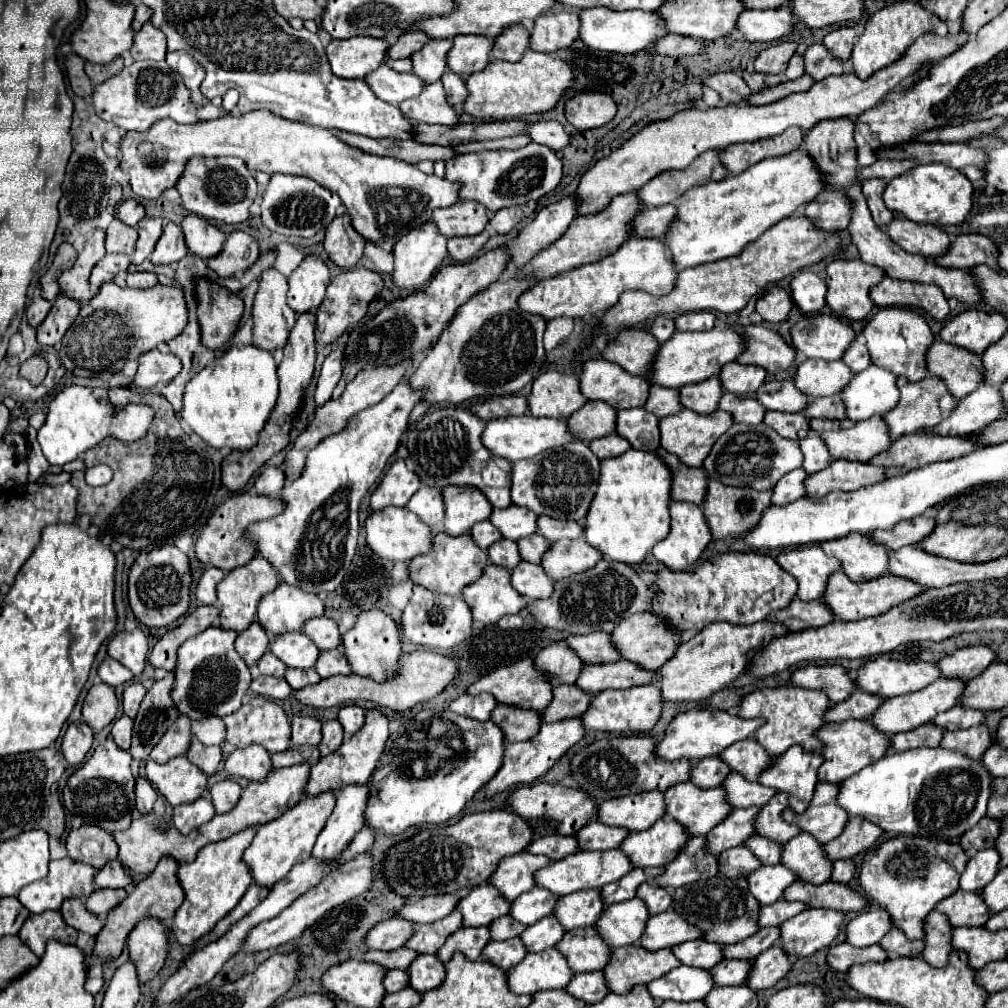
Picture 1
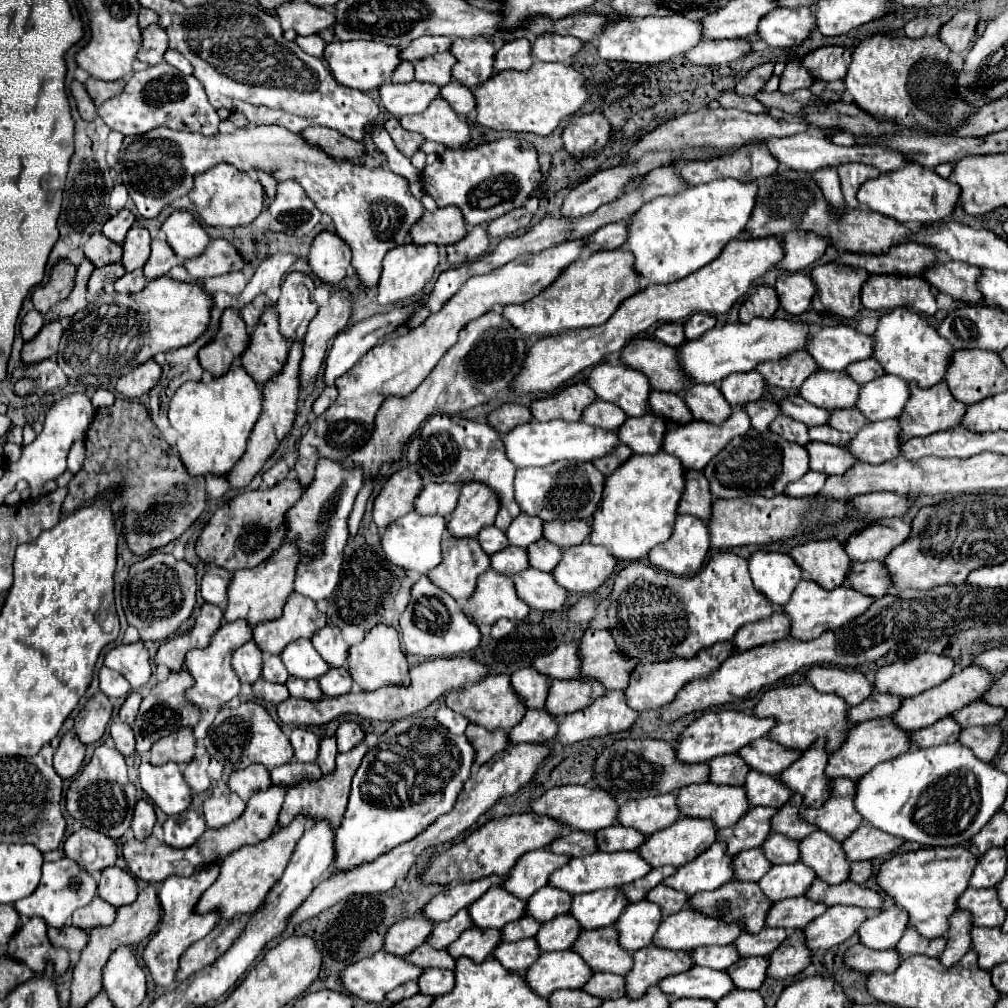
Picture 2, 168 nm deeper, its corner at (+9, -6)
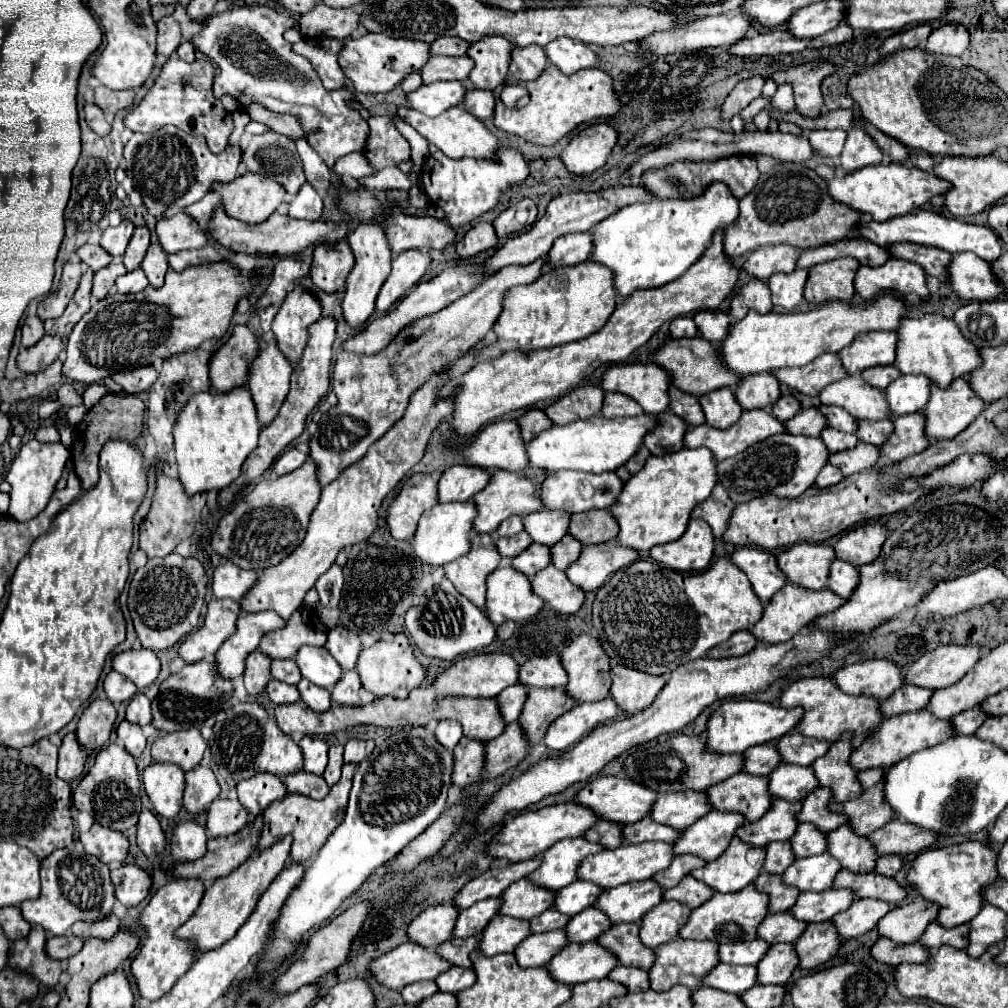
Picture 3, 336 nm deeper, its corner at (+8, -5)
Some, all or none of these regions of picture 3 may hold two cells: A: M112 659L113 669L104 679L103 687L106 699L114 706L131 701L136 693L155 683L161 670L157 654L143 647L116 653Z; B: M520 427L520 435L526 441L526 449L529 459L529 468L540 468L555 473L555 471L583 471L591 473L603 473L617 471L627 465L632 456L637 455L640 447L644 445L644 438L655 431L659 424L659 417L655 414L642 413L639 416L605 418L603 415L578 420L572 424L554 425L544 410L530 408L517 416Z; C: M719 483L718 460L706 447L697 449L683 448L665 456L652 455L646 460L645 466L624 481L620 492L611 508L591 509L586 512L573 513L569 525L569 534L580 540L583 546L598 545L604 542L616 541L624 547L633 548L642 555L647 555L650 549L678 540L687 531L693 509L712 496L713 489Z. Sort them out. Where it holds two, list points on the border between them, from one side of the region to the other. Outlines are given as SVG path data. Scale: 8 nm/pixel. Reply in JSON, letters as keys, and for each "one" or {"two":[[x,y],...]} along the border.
{"A":{"two":[[112,669],[124,675],[139,691]]},"B":{"two":[[553,425],[541,431],[526,443]]},"C":{"two":[[610,508],[610,512],[618,524],[615,535],[616,540]]}}

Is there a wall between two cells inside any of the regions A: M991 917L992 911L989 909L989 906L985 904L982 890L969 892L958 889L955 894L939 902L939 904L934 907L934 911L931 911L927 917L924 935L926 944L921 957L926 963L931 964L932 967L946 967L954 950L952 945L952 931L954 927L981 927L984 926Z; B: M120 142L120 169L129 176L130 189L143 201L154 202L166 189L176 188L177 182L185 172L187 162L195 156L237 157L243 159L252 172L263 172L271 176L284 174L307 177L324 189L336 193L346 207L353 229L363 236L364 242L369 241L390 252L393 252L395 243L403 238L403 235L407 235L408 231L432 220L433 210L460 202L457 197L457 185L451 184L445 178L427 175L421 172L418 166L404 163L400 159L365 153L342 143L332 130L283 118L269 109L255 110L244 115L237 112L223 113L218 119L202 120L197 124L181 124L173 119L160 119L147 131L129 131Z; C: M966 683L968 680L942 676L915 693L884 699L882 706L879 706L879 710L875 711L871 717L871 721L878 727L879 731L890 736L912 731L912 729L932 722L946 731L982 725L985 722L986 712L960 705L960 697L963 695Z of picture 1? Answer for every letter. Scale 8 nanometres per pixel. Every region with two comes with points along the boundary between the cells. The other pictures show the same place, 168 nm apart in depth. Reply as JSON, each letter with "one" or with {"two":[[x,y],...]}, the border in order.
{"A":{"two":[[934,910],[942,911],[954,926]]},"B":"one","C":{"two":[[959,704],[957,703],[939,712],[932,719],[933,721]]}}

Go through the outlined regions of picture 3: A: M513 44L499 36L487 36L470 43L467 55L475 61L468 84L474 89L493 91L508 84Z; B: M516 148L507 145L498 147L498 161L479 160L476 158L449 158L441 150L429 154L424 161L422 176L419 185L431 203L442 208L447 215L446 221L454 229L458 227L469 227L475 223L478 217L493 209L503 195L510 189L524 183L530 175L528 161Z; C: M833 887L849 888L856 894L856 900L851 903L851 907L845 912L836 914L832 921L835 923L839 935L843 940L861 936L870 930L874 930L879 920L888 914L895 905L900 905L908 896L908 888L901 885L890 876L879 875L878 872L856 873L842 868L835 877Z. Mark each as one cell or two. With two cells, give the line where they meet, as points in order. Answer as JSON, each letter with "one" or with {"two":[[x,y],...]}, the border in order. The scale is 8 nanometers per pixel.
{"A":"one","B":"one","C":{"two":[[857,898],[874,897],[876,899],[884,899],[893,907]]}}

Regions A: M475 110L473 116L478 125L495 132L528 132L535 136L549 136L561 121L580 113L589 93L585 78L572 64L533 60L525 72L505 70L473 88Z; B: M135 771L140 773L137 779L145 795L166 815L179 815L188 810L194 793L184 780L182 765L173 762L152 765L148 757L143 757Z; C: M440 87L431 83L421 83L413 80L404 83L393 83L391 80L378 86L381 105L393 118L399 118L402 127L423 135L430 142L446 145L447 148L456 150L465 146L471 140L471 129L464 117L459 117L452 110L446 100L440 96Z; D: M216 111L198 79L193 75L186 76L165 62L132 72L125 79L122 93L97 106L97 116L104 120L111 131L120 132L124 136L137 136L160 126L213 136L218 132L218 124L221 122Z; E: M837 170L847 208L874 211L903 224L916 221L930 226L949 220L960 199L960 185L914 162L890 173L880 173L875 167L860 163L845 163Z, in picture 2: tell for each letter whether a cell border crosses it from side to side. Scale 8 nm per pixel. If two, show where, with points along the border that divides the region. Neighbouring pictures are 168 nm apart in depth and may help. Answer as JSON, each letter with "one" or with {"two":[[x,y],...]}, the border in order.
{"A":"one","B":"one","C":{"two":[[438,96],[424,110],[414,114],[406,114],[399,118]]},"D":"one","E":{"two":[[881,174],[875,178],[868,179],[857,191],[857,201],[860,207]]}}

